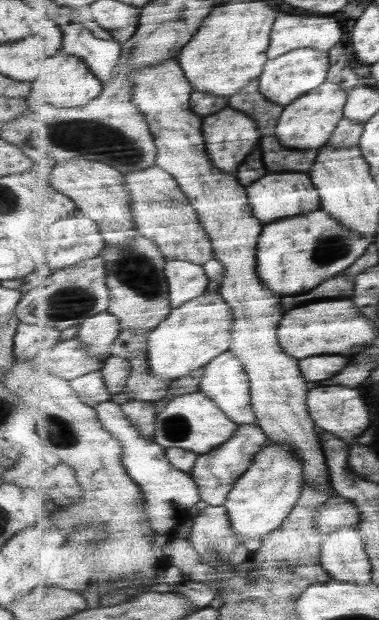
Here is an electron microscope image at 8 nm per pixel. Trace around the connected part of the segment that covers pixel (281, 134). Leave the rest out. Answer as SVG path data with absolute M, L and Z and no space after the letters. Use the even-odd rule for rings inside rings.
M327 81L321 88L309 95L285 106L283 117L276 128L276 135L289 148L324 148L332 136L337 132L339 125L345 120L345 109L349 103L349 93L342 85Z

